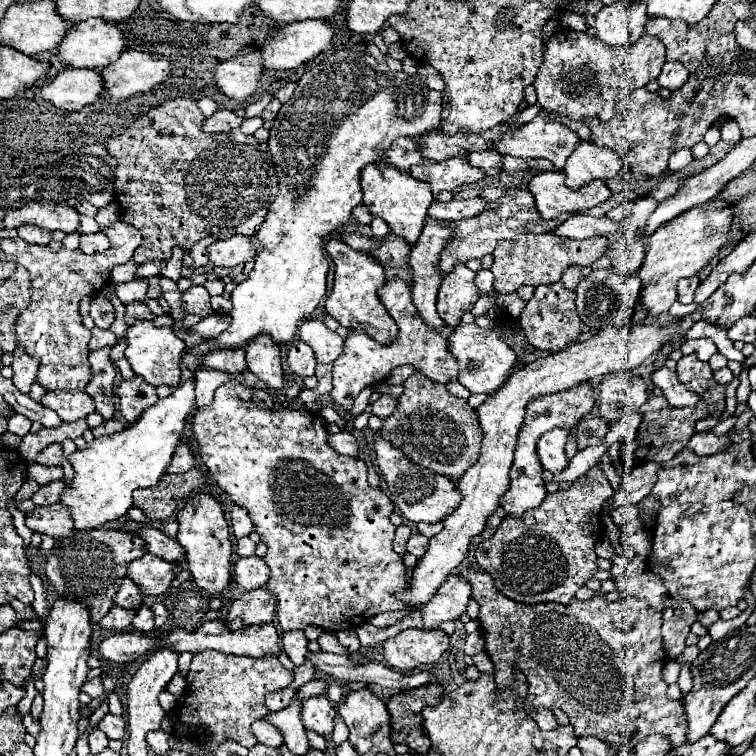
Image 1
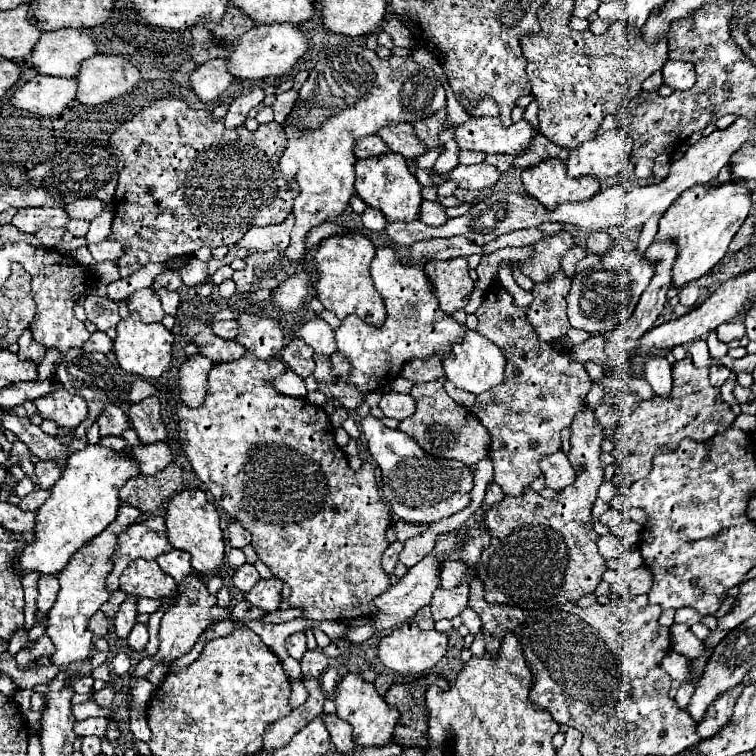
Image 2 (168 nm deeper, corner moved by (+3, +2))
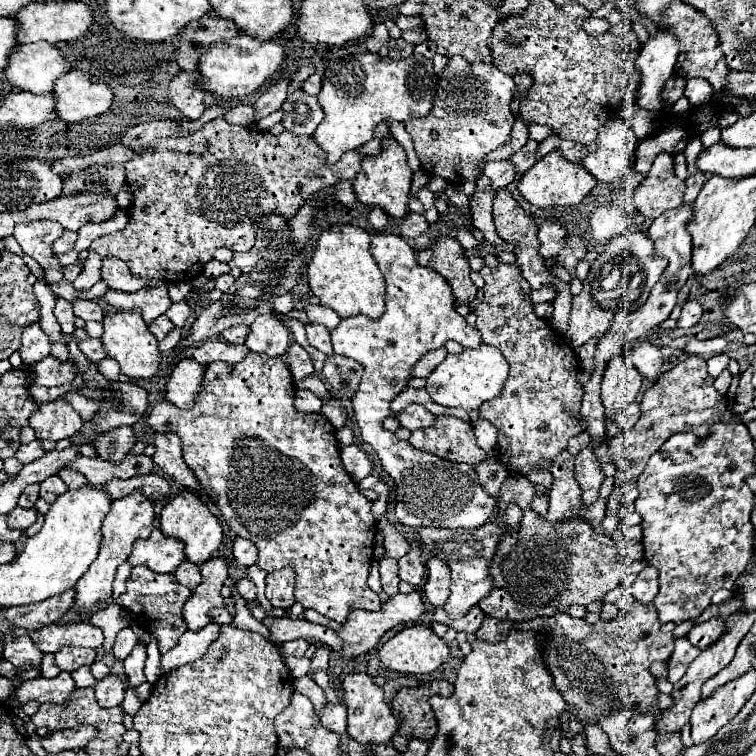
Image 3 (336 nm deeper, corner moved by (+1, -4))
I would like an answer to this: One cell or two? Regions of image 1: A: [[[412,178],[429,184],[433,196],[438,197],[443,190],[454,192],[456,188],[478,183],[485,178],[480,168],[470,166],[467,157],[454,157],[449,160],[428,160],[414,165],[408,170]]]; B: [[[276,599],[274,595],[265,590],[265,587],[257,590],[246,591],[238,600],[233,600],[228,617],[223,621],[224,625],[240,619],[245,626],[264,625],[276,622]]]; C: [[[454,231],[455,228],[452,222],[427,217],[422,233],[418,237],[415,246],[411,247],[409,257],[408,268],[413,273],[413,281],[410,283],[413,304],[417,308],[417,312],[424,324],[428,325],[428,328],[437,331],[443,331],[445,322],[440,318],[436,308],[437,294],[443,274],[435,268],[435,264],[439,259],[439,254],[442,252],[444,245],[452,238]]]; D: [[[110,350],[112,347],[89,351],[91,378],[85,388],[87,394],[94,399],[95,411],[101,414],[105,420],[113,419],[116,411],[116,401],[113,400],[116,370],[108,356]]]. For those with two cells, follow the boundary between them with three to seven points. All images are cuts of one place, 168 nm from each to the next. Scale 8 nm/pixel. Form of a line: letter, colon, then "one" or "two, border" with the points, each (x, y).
A: one
B: one
C: one
D: one

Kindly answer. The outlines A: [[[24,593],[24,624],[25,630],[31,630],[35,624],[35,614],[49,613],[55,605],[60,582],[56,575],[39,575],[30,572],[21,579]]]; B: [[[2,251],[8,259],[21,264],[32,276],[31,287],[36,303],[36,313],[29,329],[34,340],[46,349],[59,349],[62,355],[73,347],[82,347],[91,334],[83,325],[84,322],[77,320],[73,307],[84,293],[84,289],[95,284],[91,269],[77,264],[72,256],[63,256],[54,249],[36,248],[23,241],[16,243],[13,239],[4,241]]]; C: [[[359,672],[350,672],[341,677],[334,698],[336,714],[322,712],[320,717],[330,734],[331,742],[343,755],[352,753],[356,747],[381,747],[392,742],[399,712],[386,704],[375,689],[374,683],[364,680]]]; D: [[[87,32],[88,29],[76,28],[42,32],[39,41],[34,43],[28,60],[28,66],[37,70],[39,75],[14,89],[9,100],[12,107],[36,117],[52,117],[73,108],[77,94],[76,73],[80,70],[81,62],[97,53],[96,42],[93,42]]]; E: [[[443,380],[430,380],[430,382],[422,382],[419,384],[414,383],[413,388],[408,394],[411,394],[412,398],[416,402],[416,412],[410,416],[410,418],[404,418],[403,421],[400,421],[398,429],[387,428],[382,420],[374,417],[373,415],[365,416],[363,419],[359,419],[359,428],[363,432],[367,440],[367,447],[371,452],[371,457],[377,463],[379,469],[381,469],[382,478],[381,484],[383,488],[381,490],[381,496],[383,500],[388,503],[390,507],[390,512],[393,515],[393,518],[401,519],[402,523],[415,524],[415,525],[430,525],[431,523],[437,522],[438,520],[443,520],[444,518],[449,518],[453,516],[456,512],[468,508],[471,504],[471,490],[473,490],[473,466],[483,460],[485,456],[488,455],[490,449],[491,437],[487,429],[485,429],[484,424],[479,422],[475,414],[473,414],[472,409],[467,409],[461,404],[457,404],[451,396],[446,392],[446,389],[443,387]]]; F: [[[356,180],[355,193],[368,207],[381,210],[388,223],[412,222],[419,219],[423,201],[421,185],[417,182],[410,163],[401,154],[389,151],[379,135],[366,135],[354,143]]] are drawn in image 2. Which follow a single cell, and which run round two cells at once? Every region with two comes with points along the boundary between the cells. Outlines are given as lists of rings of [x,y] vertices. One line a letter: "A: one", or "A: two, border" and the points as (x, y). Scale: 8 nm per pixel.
A: two, border (40, 575), (37, 581), (37, 594), (35, 598), (37, 610)
B: one
C: two, border (335, 715), (344, 719), (351, 726), (352, 742), (356, 746)
D: two, border (39, 75), (57, 76), (75, 77)
E: two, border (397, 429), (412, 437), (428, 453), (457, 459), (471, 468)
F: two, border (390, 151), (373, 155), (357, 159)

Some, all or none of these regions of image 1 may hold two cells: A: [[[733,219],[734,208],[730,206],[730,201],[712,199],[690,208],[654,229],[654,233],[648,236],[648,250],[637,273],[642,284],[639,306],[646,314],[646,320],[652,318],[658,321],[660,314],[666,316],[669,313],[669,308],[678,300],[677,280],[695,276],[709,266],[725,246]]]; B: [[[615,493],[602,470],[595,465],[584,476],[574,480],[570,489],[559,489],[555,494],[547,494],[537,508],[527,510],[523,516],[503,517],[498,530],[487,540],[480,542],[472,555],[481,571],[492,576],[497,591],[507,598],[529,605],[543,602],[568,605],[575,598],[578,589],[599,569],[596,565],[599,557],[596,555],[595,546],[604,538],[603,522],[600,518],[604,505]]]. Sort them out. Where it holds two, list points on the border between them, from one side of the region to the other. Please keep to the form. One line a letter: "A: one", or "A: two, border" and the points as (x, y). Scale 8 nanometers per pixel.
A: one
B: one

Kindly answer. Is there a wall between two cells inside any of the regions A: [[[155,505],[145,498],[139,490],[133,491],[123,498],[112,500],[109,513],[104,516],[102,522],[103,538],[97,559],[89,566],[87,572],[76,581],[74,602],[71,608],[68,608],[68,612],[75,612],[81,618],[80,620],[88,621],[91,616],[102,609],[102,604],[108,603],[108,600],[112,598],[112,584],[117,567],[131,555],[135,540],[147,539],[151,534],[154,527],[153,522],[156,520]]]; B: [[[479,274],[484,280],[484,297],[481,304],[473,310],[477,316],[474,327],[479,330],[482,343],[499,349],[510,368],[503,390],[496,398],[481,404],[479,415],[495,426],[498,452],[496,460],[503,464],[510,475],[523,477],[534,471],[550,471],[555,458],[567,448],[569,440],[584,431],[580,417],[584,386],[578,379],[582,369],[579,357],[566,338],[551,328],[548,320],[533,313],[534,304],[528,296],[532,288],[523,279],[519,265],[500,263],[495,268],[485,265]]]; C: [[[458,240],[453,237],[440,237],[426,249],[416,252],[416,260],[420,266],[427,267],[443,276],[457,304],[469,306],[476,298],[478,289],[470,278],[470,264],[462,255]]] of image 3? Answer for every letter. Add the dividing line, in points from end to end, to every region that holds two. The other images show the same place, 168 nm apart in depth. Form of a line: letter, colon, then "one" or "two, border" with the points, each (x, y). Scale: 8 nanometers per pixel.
A: one
B: one
C: one

